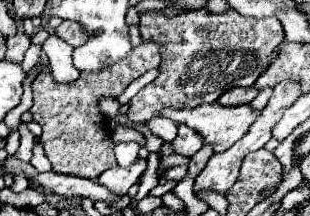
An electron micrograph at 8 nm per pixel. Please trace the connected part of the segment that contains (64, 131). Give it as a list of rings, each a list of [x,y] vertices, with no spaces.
[[[144,43],[128,51],[128,57],[118,61],[116,65],[110,65],[108,69],[102,69],[100,73],[82,73],[74,83],[56,83],[52,75],[38,75],[32,83],[34,89],[34,105],[30,113],[34,115],[34,121],[42,125],[42,137],[40,143],[44,145],[46,157],[52,163],[52,171],[86,177],[86,179],[98,179],[104,169],[116,167],[114,159],[114,143],[108,137],[106,129],[106,117],[98,109],[100,97],[112,97],[118,99],[122,91],[138,79],[148,69],[154,69],[160,65],[160,53],[156,43]]]

